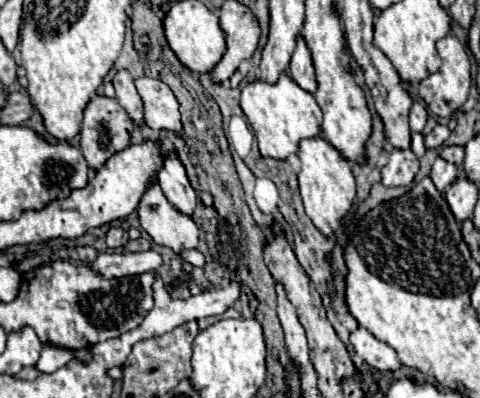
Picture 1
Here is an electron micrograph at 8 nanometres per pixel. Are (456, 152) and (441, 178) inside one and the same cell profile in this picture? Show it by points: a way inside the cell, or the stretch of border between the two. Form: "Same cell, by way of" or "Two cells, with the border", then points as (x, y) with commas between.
Two cells, with the border (439, 155), (442, 158), (444, 158), (444, 160), (447, 160), (448, 162), (455, 164), (457, 167), (461, 169)

